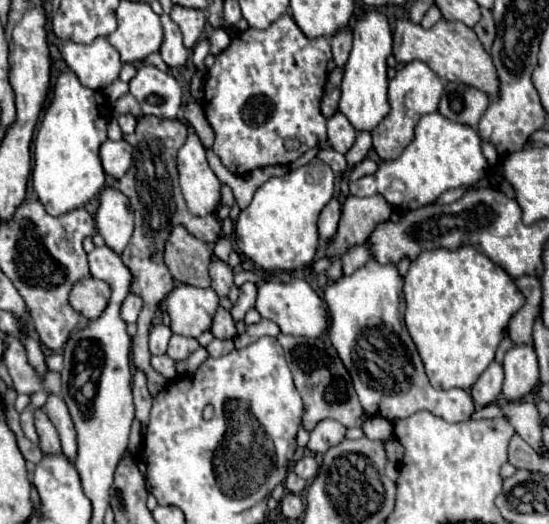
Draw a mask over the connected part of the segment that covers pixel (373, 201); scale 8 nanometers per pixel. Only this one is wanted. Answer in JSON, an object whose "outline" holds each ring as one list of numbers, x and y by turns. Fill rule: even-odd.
{"outline":[[347,196,343,202,343,214,339,220,337,234,327,242,327,258,331,260,331,266,327,268,327,278,329,280,339,280,343,276,343,266,341,258,343,252,351,246,363,244,373,226,377,222,383,222,391,216,391,206,385,202,381,196,369,196,369,198,357,198,357,196]]}

